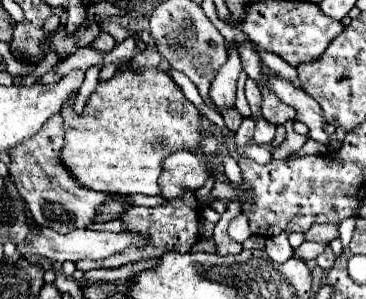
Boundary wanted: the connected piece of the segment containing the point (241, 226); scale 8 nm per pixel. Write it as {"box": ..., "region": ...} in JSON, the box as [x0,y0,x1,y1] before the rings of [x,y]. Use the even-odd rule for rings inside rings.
{"box":[228,214,252,242],"region":[[[238,214],[232,222],[230,222],[230,228],[228,228],[228,234],[236,240],[236,242],[244,242],[252,232],[248,228],[248,218],[244,214]]]}

